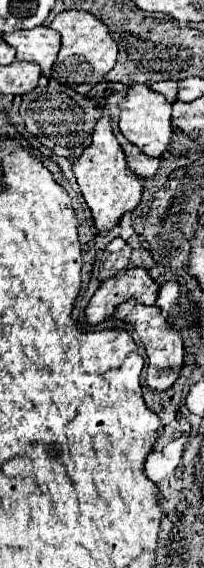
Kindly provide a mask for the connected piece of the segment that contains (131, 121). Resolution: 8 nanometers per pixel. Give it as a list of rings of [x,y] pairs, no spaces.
[[[131,85],[127,95],[119,103],[119,129],[129,143],[137,145],[145,155],[161,157],[171,143],[171,103],[147,85]]]

